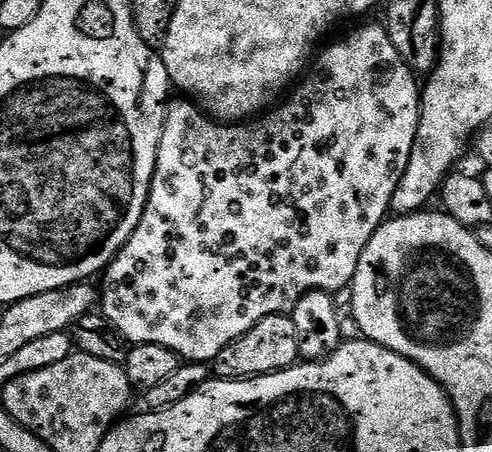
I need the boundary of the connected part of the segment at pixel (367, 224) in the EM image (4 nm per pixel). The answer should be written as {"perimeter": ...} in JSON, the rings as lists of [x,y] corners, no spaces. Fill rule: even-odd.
{"perimeter":[[[381,23],[366,24],[363,28],[358,28],[355,32],[348,33],[343,40],[338,40],[335,44],[329,44],[330,43],[327,43],[325,47],[317,53],[312,67],[305,73],[301,83],[299,83],[281,103],[271,107],[269,110],[263,111],[257,118],[251,118],[245,122],[219,122],[207,115],[207,113],[190,98],[174,98],[166,105],[166,121],[164,122],[164,130],[160,138],[160,150],[156,158],[156,170],[152,178],[150,197],[144,206],[144,214],[140,218],[136,230],[132,230],[132,238],[128,238],[128,242],[116,255],[114,255],[114,261],[106,267],[106,271],[101,277],[101,280],[103,279],[102,288],[100,284],[101,315],[105,316],[107,322],[131,345],[151,344],[152,346],[168,346],[168,350],[172,350],[177,356],[181,356],[183,361],[212,362],[216,358],[216,354],[220,354],[220,350],[224,350],[224,346],[228,346],[228,342],[240,338],[240,334],[248,334],[248,330],[252,330],[252,326],[256,326],[256,322],[260,322],[260,318],[268,318],[272,314],[285,316],[293,313],[296,302],[300,302],[300,298],[304,298],[304,294],[308,294],[309,292],[329,292],[331,294],[338,294],[341,288],[349,289],[351,285],[353,285],[356,266],[360,266],[360,254],[364,254],[364,246],[368,246],[372,234],[376,234],[376,230],[387,219],[388,213],[390,212],[392,194],[396,194],[396,186],[400,186],[400,178],[404,178],[404,170],[408,166],[408,158],[412,158],[412,146],[416,142],[418,123],[422,117],[422,94],[420,91],[419,77],[404,62],[404,58],[400,58],[400,50],[396,50],[396,46],[392,46],[392,38],[387,34],[385,27],[383,27]]]}

